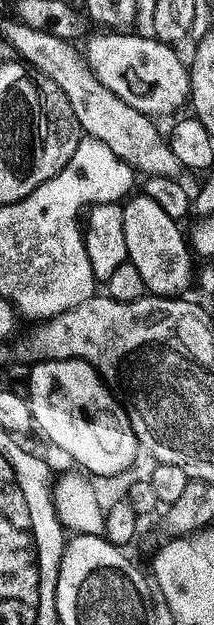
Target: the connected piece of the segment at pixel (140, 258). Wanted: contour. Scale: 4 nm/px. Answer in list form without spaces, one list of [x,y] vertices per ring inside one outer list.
[[[145,193],[132,196],[123,207],[125,243],[129,248],[128,262],[137,266],[144,278],[147,292],[154,298],[180,298],[193,281],[193,255],[178,220],[168,217],[162,208]]]

